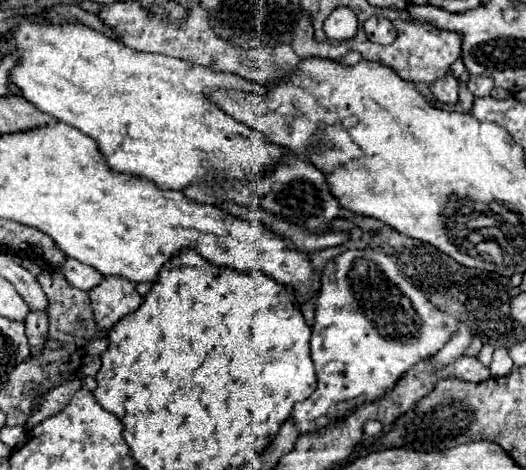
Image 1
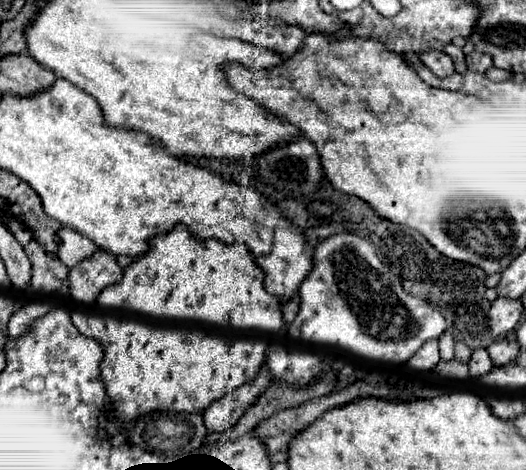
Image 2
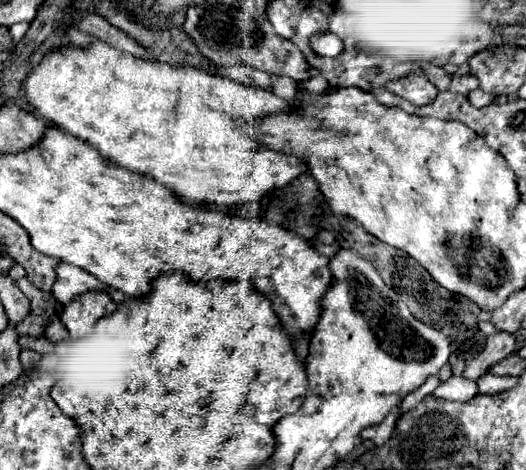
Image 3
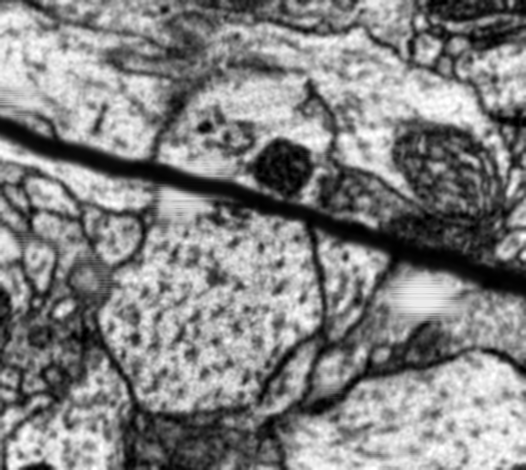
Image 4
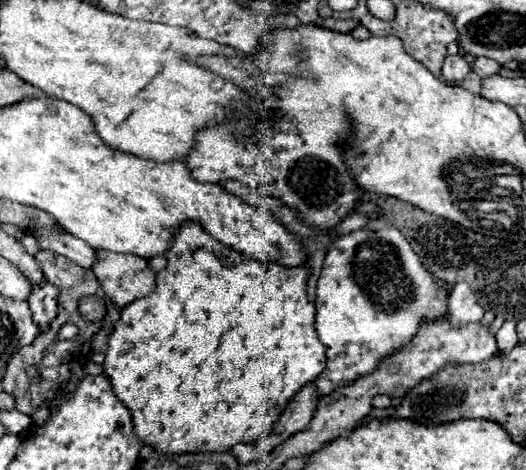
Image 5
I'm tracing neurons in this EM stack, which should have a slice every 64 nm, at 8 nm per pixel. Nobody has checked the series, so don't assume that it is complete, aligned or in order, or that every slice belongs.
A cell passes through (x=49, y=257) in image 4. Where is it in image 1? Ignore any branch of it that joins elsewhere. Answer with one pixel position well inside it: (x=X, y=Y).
(x=36, y=324)

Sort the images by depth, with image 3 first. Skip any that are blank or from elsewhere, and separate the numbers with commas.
3, 2, 1, 5, 4

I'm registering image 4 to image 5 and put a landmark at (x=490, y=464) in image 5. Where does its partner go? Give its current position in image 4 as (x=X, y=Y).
(x=505, y=401)

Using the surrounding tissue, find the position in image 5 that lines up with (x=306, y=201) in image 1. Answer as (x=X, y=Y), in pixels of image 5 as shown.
(x=318, y=186)

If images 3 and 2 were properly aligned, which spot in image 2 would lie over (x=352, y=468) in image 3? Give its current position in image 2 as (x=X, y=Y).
(x=331, y=402)

